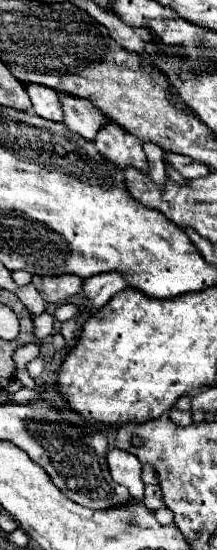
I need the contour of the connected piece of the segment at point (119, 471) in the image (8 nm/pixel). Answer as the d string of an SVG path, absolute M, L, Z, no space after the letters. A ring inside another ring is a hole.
M111 449L107 453L107 463L111 469L113 481L117 481L119 485L125 485L129 493L141 501L143 487L145 487L145 483L141 481L141 463L131 453L125 453L123 449Z

